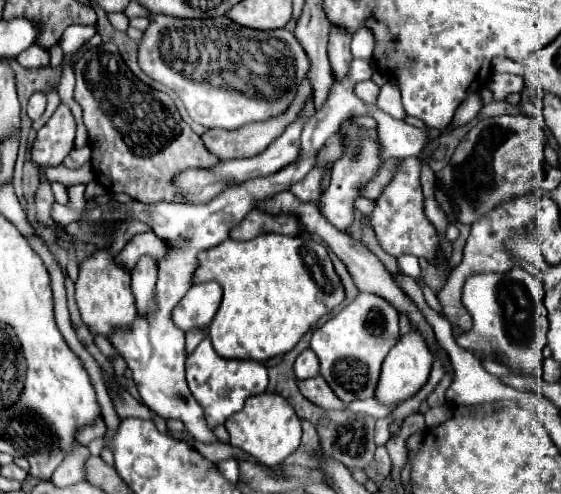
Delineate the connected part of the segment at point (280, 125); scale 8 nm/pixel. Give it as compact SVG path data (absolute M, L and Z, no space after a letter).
M304 77L302 79L302 83L298 85L298 91L296 91L296 99L292 101L292 105L282 113L282 115L278 115L278 117L272 117L270 121L264 121L264 123L248 123L248 125L244 125L244 127L240 127L240 129L236 129L236 131L226 131L226 129L208 129L206 133L204 133L204 143L206 143L206 147L208 147L208 151L212 151L212 153L216 153L216 155L220 155L220 159L222 161L226 161L226 159L248 159L248 157L256 157L256 155L260 155L274 139L278 139L282 133L284 133L284 129L300 115L300 111L304 109L304 105L306 105L306 101L308 99L312 99L312 95L314 95L314 91L312 91L312 85L310 85L310 79L308 77Z

